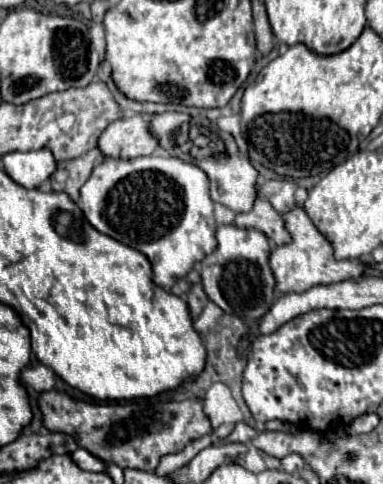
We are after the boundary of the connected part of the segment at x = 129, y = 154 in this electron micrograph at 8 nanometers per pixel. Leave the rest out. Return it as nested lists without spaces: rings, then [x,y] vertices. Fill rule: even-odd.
[[[144,114],[114,120],[100,136],[98,148],[102,156],[136,158],[148,156],[158,148],[158,138],[150,134],[150,120]]]

